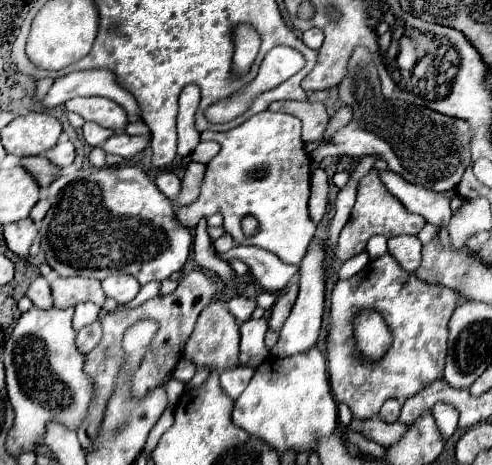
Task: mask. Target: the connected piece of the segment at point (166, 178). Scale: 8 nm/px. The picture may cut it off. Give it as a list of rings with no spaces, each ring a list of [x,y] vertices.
[[[171,171],[163,172],[156,179],[157,187],[169,200],[175,200],[179,196],[179,190],[181,190],[181,180]]]

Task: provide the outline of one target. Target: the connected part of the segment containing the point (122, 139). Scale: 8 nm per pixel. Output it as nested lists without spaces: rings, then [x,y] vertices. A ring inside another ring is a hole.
[[[113,134],[109,140],[101,144],[101,148],[107,154],[119,154],[123,158],[133,158],[137,152],[141,152],[149,140],[145,136],[129,136],[129,134]]]

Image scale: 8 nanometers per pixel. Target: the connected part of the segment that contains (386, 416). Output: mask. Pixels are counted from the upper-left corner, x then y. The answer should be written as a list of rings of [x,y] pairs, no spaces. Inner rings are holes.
[[[389,398],[383,404],[383,408],[379,412],[379,418],[383,418],[385,422],[397,422],[399,420],[399,412],[401,412],[401,402],[395,400],[395,398]]]

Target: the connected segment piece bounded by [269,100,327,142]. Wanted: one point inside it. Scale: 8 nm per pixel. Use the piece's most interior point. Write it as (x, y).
(312, 114)

